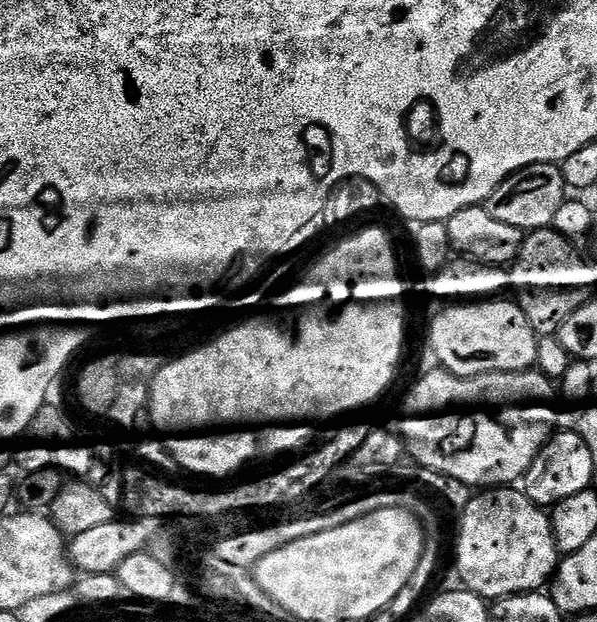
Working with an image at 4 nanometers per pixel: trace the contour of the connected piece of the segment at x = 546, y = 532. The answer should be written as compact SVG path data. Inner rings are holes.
M488 488L477 493L459 515L460 535L456 538L456 570L463 589L485 600L509 598L515 594L540 592L551 583L562 555L552 531L551 517L524 495L520 488Z

